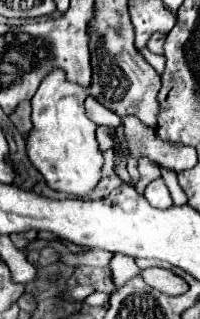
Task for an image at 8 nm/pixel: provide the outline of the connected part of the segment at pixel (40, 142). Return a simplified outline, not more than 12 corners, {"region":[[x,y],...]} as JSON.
{"region":[[51,70],[27,156],[53,190],[95,188],[103,156],[85,86]]}

